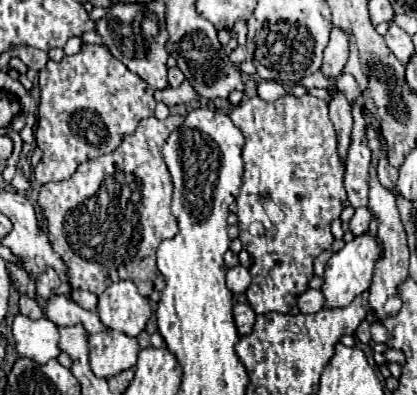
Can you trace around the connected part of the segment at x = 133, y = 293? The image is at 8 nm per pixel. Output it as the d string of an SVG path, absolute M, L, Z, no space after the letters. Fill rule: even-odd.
M121 280L111 284L99 296L97 314L107 328L119 330L127 336L137 336L145 330L151 306L149 300L137 292L137 286L131 280Z

